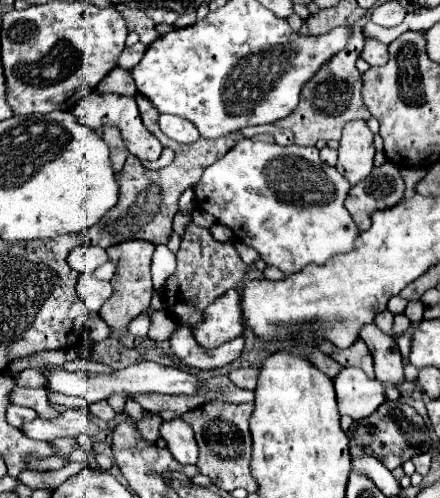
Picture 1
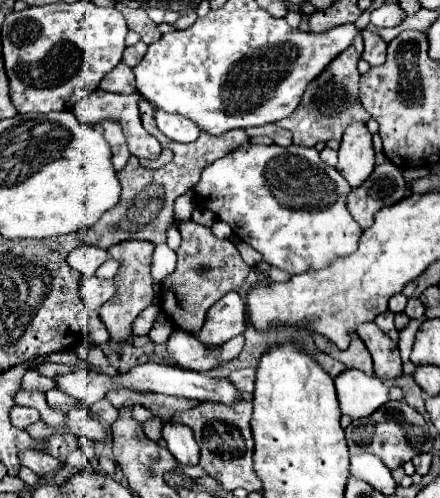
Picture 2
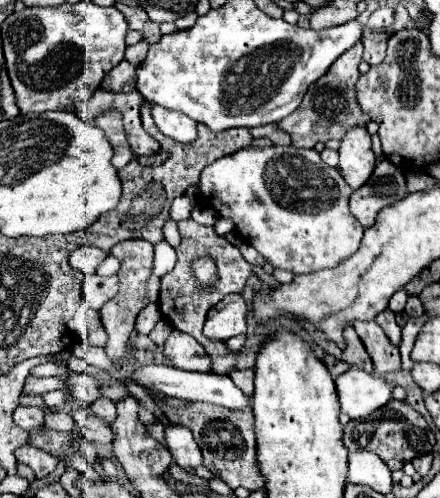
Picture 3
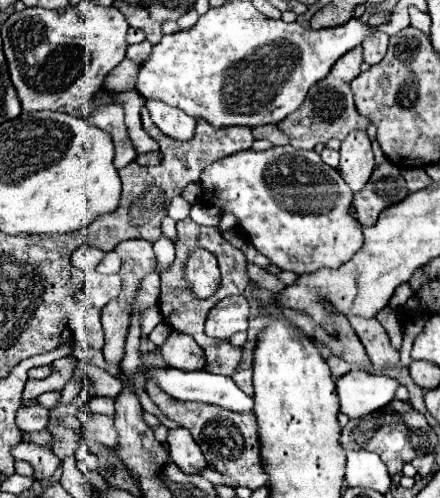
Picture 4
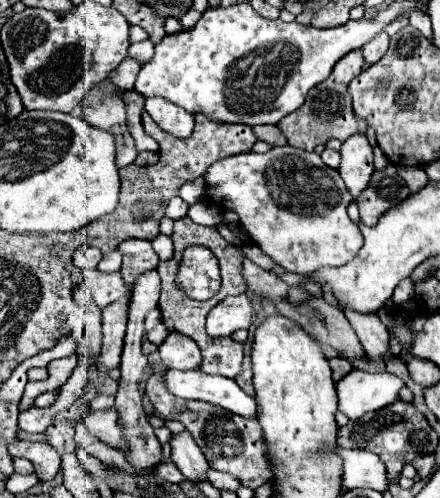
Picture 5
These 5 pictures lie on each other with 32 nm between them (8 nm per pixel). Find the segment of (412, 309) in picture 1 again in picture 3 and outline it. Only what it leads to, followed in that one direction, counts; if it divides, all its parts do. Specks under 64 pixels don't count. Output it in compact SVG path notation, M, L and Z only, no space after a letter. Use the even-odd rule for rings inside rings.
M409 296L404 311L410 317L419 317L424 314L423 305L417 296Z

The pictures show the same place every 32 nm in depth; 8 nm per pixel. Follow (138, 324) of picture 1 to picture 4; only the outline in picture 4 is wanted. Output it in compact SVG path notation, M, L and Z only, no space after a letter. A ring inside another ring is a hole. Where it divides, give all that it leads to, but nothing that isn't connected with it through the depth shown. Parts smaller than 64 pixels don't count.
M158 306L145 310L141 315L141 331L143 335L149 335L156 325L162 321L162 315Z

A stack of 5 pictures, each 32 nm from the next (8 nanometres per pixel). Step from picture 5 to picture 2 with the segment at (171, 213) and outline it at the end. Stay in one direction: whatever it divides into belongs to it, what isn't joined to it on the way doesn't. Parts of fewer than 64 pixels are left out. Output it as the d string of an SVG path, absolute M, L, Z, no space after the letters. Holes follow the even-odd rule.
M188 190L186 194L182 194L178 200L176 200L176 218L182 218L182 220L188 220L190 214L194 210L194 194Z

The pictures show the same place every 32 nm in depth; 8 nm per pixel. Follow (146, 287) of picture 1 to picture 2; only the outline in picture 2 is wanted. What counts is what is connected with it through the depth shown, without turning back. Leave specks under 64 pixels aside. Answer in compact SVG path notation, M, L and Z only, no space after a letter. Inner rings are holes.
M126 240L124 244L116 244L108 248L110 258L120 262L120 268L114 276L114 284L116 284L116 296L112 296L112 300L108 300L100 310L100 318L106 324L106 328L110 330L110 348L112 350L120 350L120 346L124 344L124 340L132 334L130 326L134 322L134 318L152 304L152 276L150 276L150 264L152 264L152 252L154 252L154 244L152 242L142 242L142 240Z

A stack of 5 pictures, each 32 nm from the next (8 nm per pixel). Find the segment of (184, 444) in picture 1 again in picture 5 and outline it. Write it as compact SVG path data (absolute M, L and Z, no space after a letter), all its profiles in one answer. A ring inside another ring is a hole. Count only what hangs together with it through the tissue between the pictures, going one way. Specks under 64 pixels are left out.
M182 430L178 434L172 434L170 438L172 446L172 462L178 466L178 470L186 478L204 478L206 470L210 468L202 450L198 444L192 440L188 430Z

